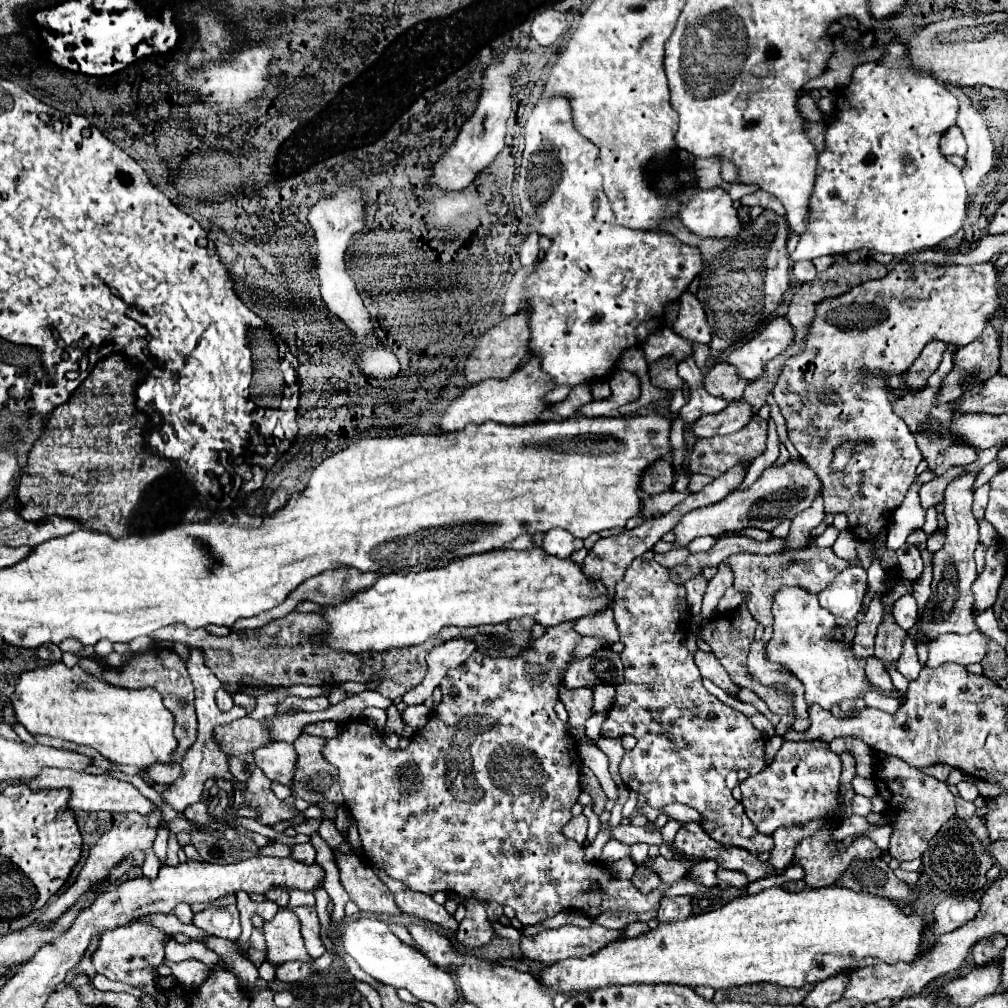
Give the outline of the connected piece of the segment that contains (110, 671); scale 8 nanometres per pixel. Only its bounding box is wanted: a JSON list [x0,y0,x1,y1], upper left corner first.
[78,648,196,764]

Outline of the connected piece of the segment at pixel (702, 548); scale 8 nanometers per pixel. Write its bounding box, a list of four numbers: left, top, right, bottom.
[687,536,716,553]

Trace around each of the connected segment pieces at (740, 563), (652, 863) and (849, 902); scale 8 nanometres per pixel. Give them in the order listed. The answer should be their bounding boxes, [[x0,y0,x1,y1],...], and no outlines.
[[730,544,848,626],[643,858,692,884],[540,886,924,992]]

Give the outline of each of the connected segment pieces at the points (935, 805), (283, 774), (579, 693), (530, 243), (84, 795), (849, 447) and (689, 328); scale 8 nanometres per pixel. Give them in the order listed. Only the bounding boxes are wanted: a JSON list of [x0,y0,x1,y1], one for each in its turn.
[[876,754,956,860],[252,742,296,786],[558,684,592,726],[520,234,538,266],[26,768,156,816],[832,444,856,470],[670,292,712,344]]

